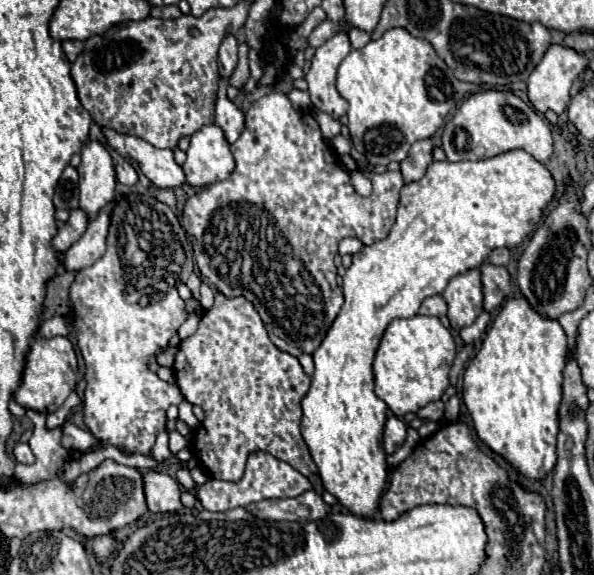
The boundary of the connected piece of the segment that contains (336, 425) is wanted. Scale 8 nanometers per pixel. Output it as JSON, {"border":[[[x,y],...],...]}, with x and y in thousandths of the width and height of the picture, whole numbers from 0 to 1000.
{"border":[[[855,263],[855,266],[845,266],[845,270],[835,270],[832,277],[815,277],[815,280],[771,280],[771,283],[758,283],[758,280],[731,280],[717,304],[707,311],[707,315],[697,315],[697,318],[684,318],[673,332],[673,357],[670,357],[670,374],[667,374],[667,384],[663,384],[663,395],[657,398],[653,412],[643,416],[643,419],[633,419],[620,430],[613,430],[609,437],[596,440],[593,447],[593,461],[582,468],[582,478],[579,478],[579,530],[569,544],[569,551],[562,555],[552,583],[545,586],[542,600],[529,610],[529,652],[525,652],[525,670],[522,670],[522,680],[519,687],[508,694],[508,760],[522,781],[522,791],[529,798],[529,805],[535,809],[535,823],[542,830],[542,840],[545,840],[545,850],[556,854],[579,882],[586,882],[596,896],[609,896],[609,899],[626,899],[626,892],[633,889],[636,882],[636,871],[640,871],[640,857],[646,850],[646,840],[650,840],[650,830],[653,830],[653,805],[650,805],[650,788],[646,788],[646,777],[643,777],[643,753],[646,753],[646,736],[650,736],[650,718],[653,718],[653,708],[643,694],[633,690],[630,683],[630,645],[626,645],[626,631],[630,631],[630,621],[633,621],[633,610],[636,610],[636,600],[640,600],[640,590],[650,576],[650,569],[657,565],[657,558],[663,558],[667,551],[697,551],[704,548],[704,537],[707,537],[707,527],[717,520],[717,517],[727,517],[727,513],[737,513],[747,506],[747,499],[754,496],[754,489],[774,475],[785,475],[791,468],[805,468],[818,450],[822,450],[822,440],[835,430],[869,430],[875,426],[906,391],[906,384],[912,381],[912,367],[916,360],[926,353],[933,339],[933,311],[929,304],[923,301],[923,294],[906,283],[896,270],[889,270],[886,263]]]}

